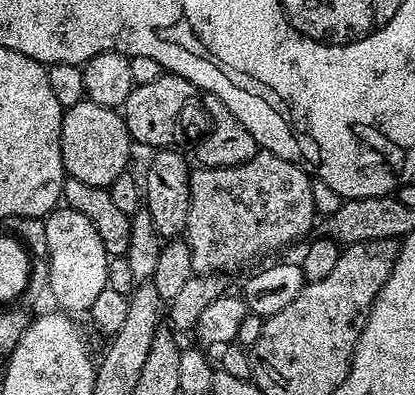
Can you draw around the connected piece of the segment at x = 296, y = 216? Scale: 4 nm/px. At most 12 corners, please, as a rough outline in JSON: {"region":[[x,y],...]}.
{"region":[[256,152],[192,169],[193,270],[305,237],[311,175]]}

